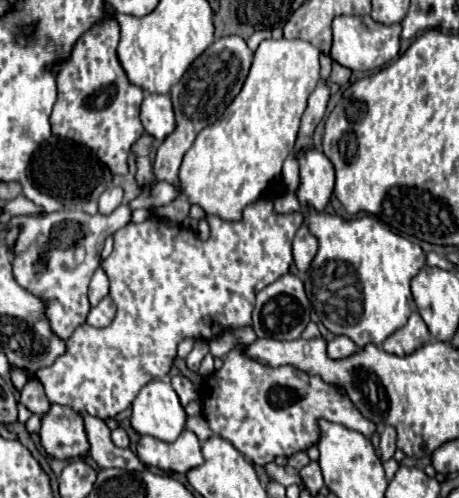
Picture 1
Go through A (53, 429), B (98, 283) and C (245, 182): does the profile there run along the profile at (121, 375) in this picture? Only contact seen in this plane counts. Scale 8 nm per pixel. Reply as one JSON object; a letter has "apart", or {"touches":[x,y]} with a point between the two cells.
{"A":{"touches":[68,407]},"B":{"touches":[107,278]},"C":{"touches":[241,212]}}

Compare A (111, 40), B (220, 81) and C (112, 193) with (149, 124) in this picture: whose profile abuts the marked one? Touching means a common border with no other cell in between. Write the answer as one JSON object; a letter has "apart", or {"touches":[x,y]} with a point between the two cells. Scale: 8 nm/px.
{"A":{"touches":[139,113]},"B":{"touches":[174,118]},"C":"apart"}

